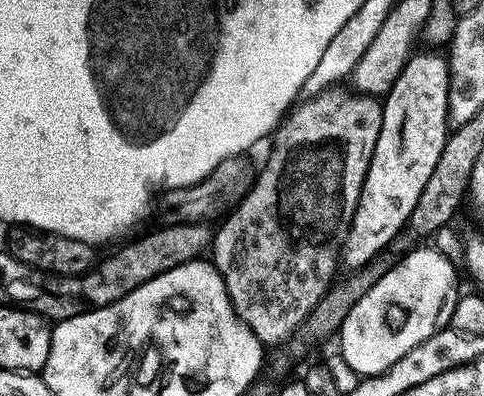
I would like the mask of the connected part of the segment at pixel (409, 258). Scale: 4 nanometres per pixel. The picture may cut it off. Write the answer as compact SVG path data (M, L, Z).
M418 245L408 252L402 253L396 261L392 263L380 279L372 283L369 291L362 293L358 302L349 312L347 318L339 325L339 336L341 332L341 346L339 353L343 360L359 376L372 376L384 374L395 364L395 360L403 360L415 344L423 344L442 325L441 313L451 316L455 312L455 304L459 297L457 290L457 269L458 267L448 256L442 254L440 250L432 245Z

